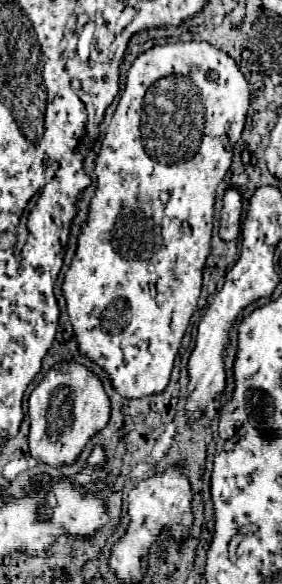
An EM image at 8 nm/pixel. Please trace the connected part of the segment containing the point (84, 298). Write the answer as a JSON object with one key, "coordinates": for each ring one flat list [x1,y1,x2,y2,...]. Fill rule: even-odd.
{"coordinates":[[205,41,157,45,139,55,129,69,117,111,107,133,99,139,101,151,95,161,97,191,89,207,87,225,79,235,77,255,63,283,67,313,81,353,109,373,113,387,123,397,161,393,169,383,173,361,201,295,201,277,213,231,215,189,229,171,233,145,241,139,247,109,249,83,245,75,227,53],[171,75,183,77,185,85,189,85,189,97,177,97,179,109,145,105,153,83]]}

